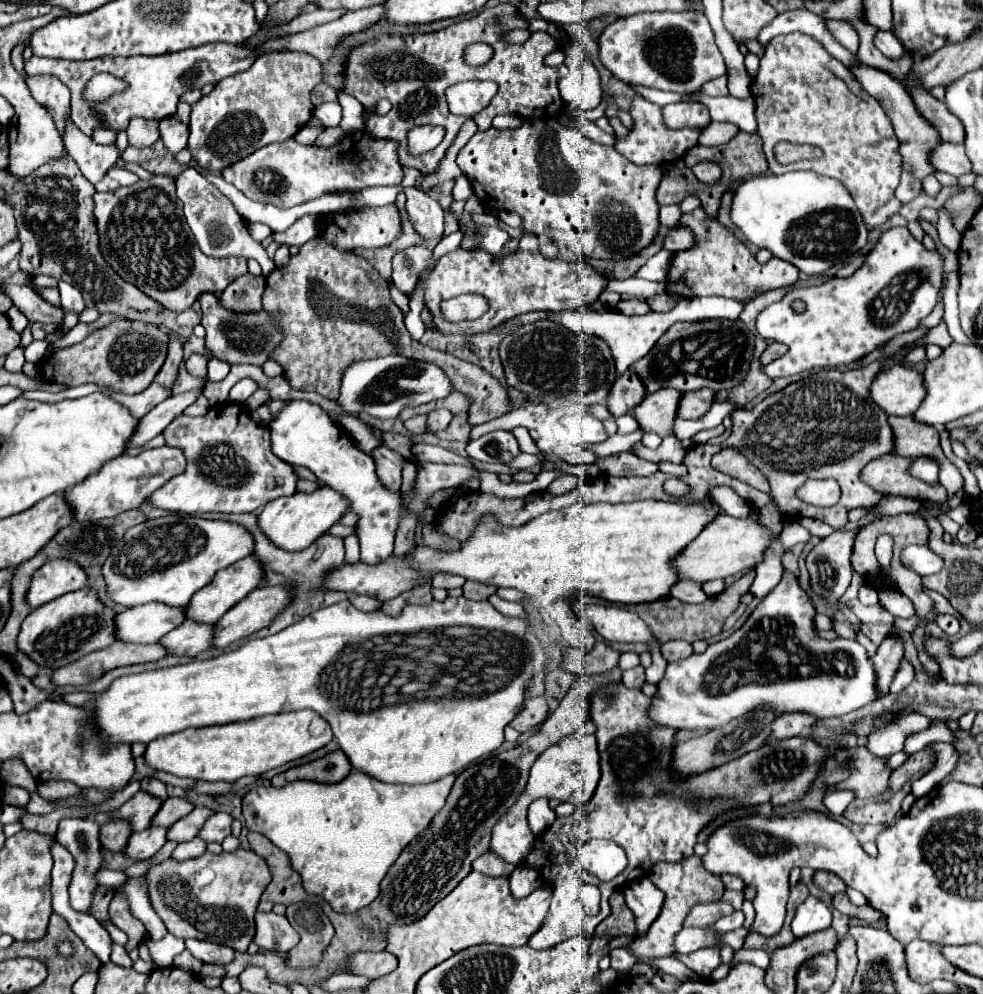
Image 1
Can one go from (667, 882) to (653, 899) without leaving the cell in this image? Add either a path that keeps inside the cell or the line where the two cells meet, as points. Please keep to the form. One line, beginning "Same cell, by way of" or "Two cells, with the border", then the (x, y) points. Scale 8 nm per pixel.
Two cells, with the border (637, 939), (645, 937), (651, 930), (652, 924), (662, 911), (665, 900), (664, 892), (650, 880), (648, 875)

